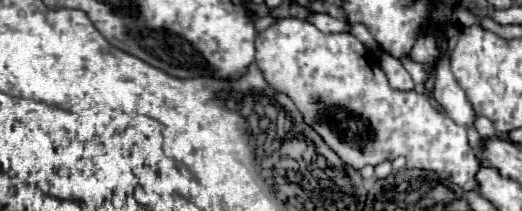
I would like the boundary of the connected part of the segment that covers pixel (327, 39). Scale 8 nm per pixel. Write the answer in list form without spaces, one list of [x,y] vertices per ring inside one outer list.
[[[280,18],[270,28],[258,34],[256,40],[256,66],[264,74],[266,82],[280,94],[286,94],[296,108],[300,110],[304,122],[314,128],[322,140],[334,150],[346,166],[354,170],[364,168],[366,164],[378,166],[382,162],[392,162],[398,156],[406,158],[406,168],[430,170],[436,172],[440,180],[458,184],[462,190],[478,190],[476,172],[480,164],[474,150],[468,144],[466,128],[458,126],[444,114],[438,114],[424,94],[414,90],[400,92],[388,86],[388,80],[378,66],[374,54],[348,32],[344,34],[324,34],[306,20],[298,18]]]

